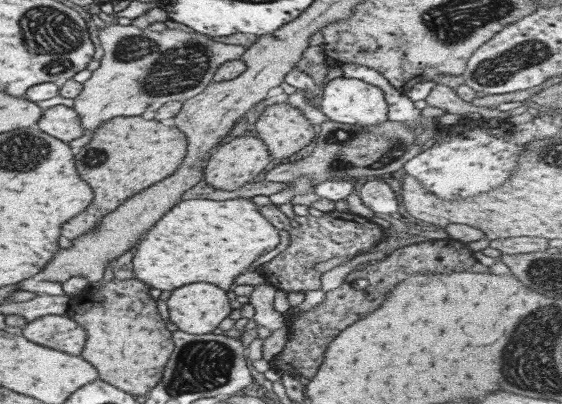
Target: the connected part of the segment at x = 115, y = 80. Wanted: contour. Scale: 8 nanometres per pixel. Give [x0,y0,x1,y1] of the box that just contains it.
[70,24,246,148]

